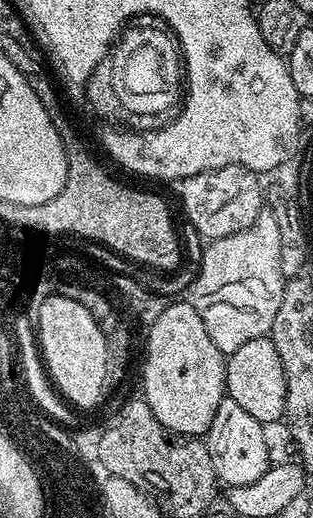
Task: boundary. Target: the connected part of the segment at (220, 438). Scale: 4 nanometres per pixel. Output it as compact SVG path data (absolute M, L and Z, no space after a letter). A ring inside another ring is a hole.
M226 397L219 409L215 409L215 421L211 421L209 431L203 436L203 442L209 451L217 478L226 488L251 485L251 481L259 481L259 477L267 473L271 458L269 459L269 439L265 436L265 431L266 424L255 421L251 413L235 405L231 398Z

